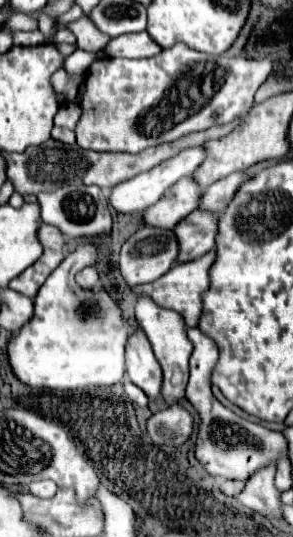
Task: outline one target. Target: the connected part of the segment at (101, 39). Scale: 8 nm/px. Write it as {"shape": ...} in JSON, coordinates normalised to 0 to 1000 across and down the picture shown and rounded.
{"shape":[[[297,30],[263,37],[256,45],[235,45],[235,56],[263,67],[270,89],[297,97],[345,97],[379,74],[365,63],[345,63],[345,56],[331,56]]]}

